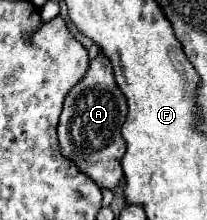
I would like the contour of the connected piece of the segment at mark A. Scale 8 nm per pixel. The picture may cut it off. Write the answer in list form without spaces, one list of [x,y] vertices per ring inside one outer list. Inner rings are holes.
[[[104,53],[90,61],[90,67],[82,81],[66,95],[64,109],[58,123],[60,151],[66,159],[72,159],[90,179],[102,189],[114,189],[122,179],[120,159],[126,151],[126,141],[120,135],[128,105],[126,97],[118,89],[112,73],[112,63]]]

